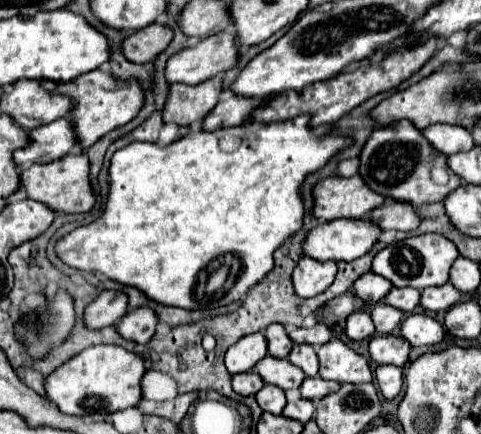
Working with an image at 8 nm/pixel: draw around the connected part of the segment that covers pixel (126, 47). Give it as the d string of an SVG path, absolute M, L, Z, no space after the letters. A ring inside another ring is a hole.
M151 24L123 42L123 52L131 62L153 62L173 40L173 30L163 24Z

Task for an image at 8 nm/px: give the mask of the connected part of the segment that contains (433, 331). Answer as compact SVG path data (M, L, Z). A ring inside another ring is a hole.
M411 314L403 320L401 336L411 342L411 346L425 346L425 344L437 344L443 340L443 328L441 324L427 316L427 314Z

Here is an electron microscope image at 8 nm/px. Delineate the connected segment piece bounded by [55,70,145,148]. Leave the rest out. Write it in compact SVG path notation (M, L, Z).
M93 70L89 74L83 74L81 78L75 78L73 82L57 84L57 94L69 94L73 100L73 124L77 130L77 140L83 148L93 146L99 138L103 138L107 132L131 122L141 108L145 106L145 90L137 78L127 80L115 80L111 72Z

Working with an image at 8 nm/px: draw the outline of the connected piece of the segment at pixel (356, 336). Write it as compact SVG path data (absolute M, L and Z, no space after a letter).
M353 312L347 318L347 336L351 340L363 340L363 338L371 338L375 334L373 330L373 320L371 314L367 312Z

